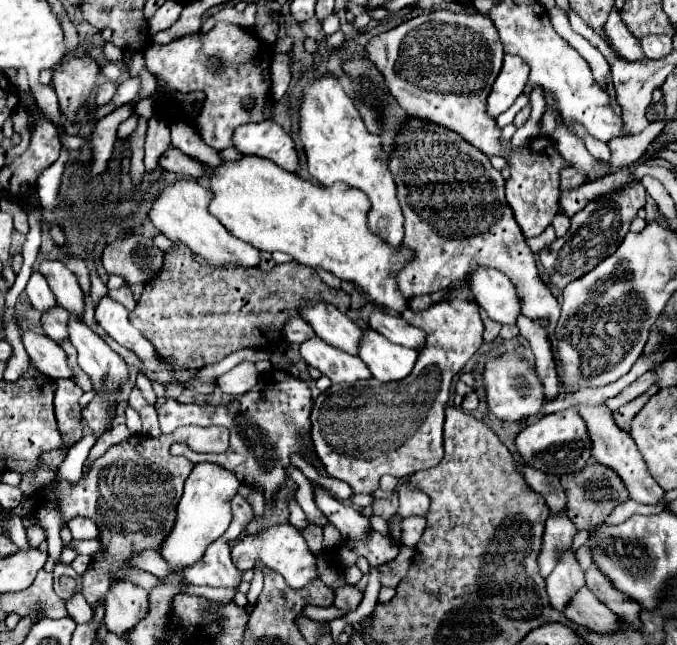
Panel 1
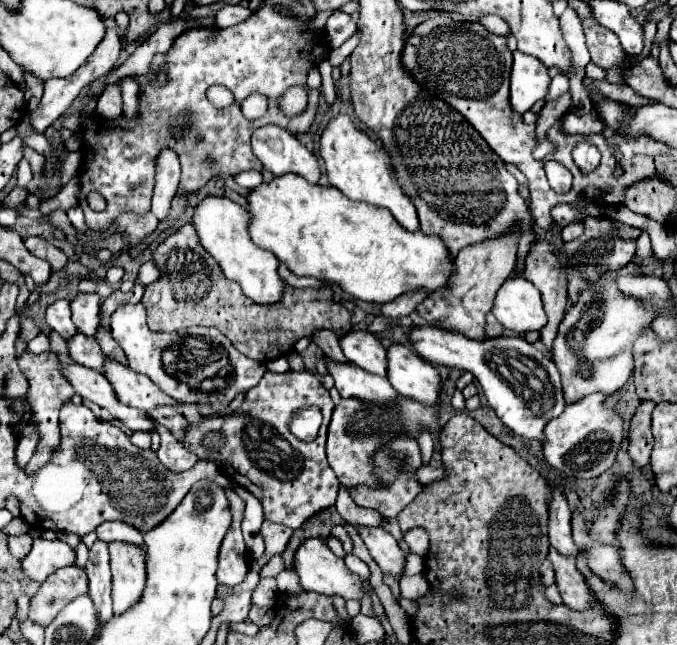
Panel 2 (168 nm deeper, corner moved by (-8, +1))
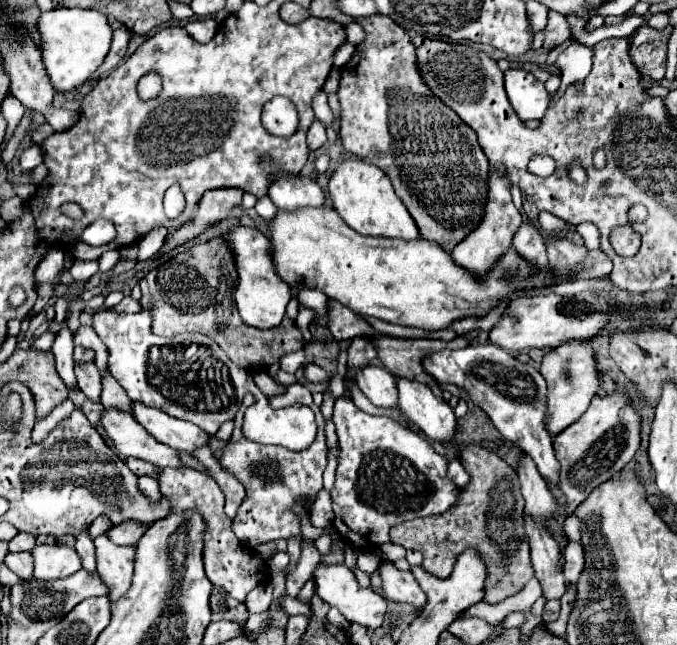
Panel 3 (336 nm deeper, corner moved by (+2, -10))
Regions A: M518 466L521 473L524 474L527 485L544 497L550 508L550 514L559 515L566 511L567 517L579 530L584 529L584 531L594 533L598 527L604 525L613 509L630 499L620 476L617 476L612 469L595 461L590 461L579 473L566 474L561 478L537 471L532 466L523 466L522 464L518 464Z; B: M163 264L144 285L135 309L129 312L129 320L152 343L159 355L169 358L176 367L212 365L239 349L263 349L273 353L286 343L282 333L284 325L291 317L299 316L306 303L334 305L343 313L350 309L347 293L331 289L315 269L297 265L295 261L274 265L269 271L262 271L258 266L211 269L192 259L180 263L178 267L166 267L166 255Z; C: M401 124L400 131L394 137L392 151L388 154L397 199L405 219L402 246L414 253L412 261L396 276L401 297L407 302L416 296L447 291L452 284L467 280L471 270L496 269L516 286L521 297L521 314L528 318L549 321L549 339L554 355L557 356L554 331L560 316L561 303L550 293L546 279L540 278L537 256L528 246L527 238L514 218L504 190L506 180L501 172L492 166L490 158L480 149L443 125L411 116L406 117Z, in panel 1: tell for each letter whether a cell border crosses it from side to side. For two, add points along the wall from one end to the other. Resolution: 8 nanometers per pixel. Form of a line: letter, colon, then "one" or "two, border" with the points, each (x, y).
A: two, border (560, 478), (559, 480), (567, 499), (566, 510)
B: one
C: one

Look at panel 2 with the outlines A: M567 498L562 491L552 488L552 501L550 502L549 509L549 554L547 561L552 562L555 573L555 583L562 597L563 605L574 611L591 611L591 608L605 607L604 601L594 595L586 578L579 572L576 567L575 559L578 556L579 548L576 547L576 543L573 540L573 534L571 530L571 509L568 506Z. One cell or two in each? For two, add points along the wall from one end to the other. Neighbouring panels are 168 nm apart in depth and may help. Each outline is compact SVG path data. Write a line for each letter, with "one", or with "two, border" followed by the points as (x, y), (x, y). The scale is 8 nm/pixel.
A: two, border (550, 547), (562, 554), (574, 559)

